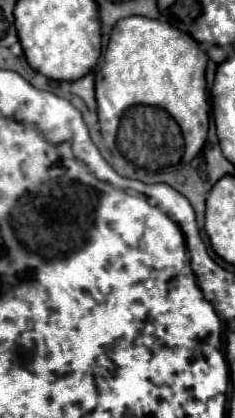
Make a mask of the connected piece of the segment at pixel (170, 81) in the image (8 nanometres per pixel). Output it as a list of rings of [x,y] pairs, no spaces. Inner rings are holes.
[[[128,16],[120,20],[112,34],[104,54],[102,76],[104,84],[98,84],[98,118],[100,130],[110,148],[114,148],[114,132],[118,130],[118,114],[128,106],[146,104],[158,106],[170,112],[184,134],[184,164],[190,164],[192,158],[202,150],[208,136],[208,94],[206,94],[206,70],[208,54],[200,50],[200,44],[194,42],[192,36],[180,32],[168,22],[144,18],[144,16]],[[196,44],[196,56],[194,56]],[[200,64],[202,64],[202,80],[200,80]]]

